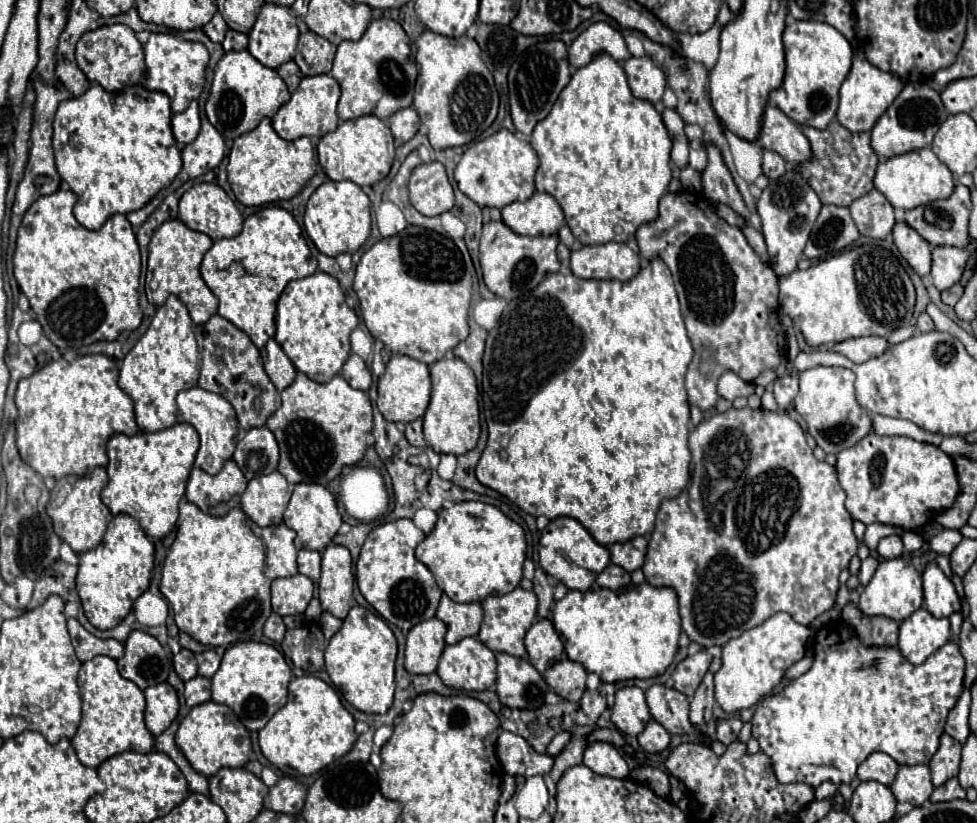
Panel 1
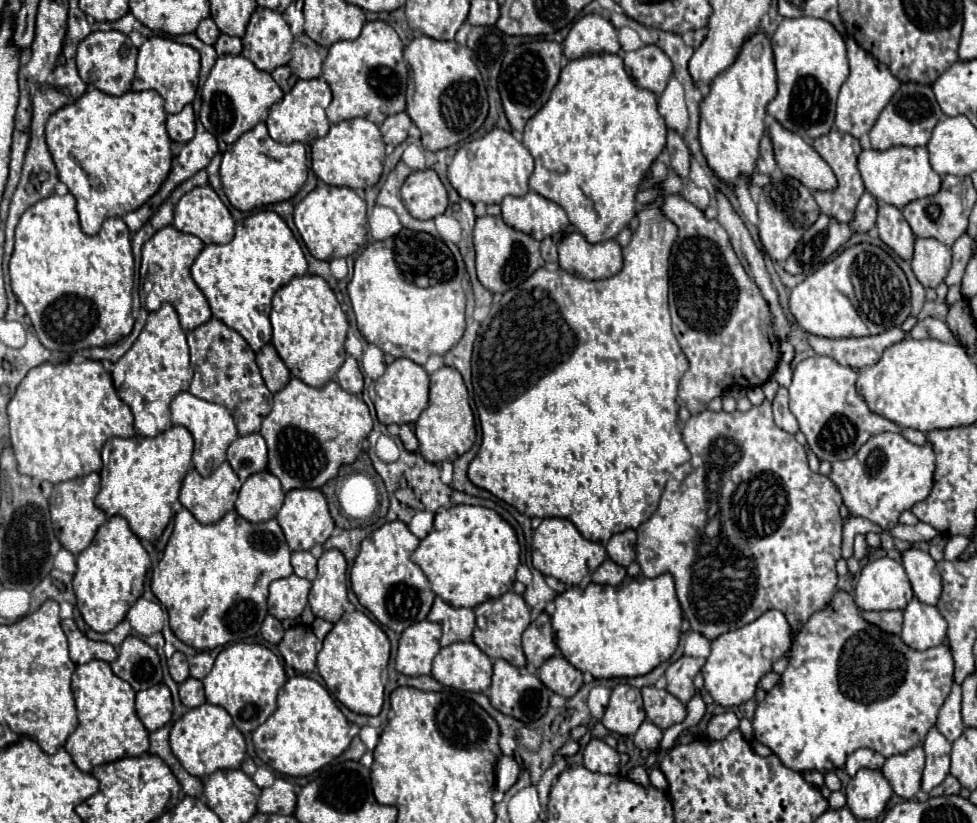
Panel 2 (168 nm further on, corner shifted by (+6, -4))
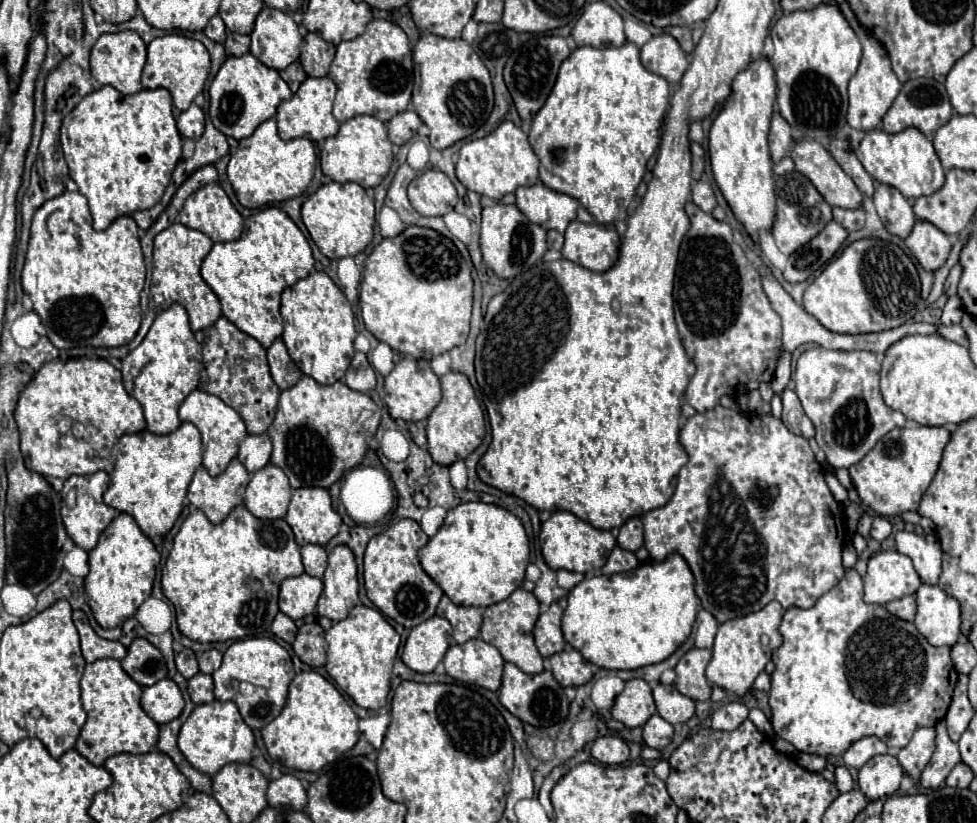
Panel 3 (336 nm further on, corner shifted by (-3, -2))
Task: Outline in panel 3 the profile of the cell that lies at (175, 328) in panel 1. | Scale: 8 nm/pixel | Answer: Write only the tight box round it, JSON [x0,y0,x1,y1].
[121,304,201,434]

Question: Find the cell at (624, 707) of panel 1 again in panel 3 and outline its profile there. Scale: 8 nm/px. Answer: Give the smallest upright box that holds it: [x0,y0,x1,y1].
[611,678,655,728]

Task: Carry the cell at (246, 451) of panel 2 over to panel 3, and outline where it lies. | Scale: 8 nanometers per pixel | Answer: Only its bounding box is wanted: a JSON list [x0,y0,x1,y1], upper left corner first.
[237,434,271,474]

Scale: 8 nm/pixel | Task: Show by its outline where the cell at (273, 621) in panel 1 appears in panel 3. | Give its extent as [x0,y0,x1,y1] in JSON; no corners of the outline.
[271,612,297,644]

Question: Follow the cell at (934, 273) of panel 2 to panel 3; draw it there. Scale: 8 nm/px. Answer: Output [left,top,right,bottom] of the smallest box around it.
[905,218,951,272]

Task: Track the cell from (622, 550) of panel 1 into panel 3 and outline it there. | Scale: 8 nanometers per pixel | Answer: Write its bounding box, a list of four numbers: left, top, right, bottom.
[617,516,643,552]

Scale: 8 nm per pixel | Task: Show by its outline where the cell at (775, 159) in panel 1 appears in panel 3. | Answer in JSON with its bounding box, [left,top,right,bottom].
[769,112,793,162]

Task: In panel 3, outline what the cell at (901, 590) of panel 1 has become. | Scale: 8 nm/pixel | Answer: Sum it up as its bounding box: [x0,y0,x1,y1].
[863,552,921,606]

